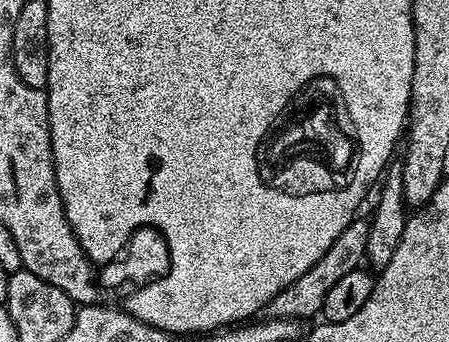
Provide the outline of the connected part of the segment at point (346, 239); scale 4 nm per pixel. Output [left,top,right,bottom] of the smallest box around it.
[266,218,369,322]

